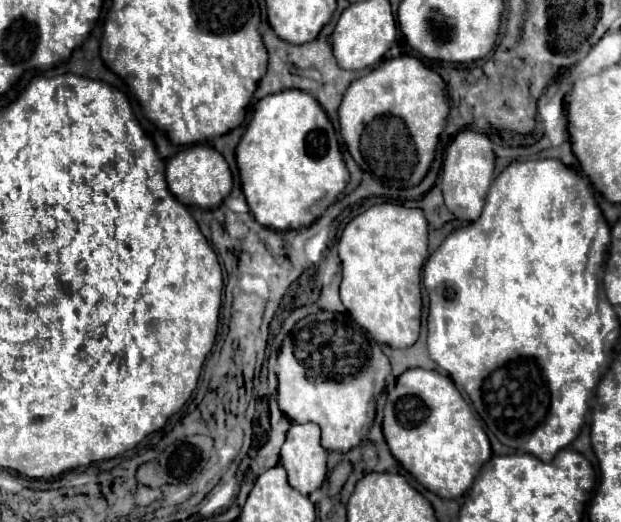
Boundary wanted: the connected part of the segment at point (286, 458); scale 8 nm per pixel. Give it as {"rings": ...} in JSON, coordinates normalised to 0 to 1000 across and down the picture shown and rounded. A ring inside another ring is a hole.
{"rings":[[[469,812],[452,858],[452,893],[462,900],[465,927],[491,950],[517,935],[527,912],[527,866],[514,843],[510,812]]]}

